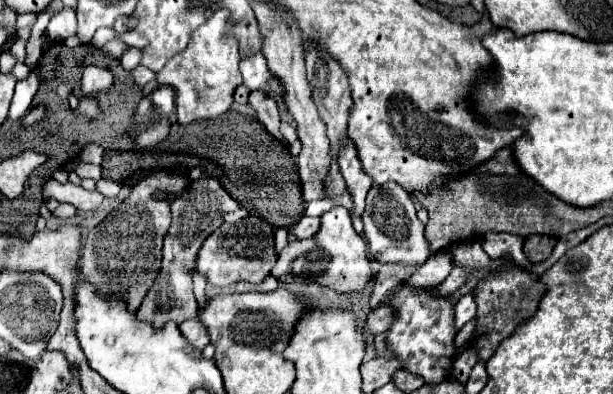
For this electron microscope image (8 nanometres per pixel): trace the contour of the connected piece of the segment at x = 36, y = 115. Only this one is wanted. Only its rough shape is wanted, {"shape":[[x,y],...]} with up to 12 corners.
{"shape":[[43,106],[31,108],[21,126],[33,126],[47,118]]}

